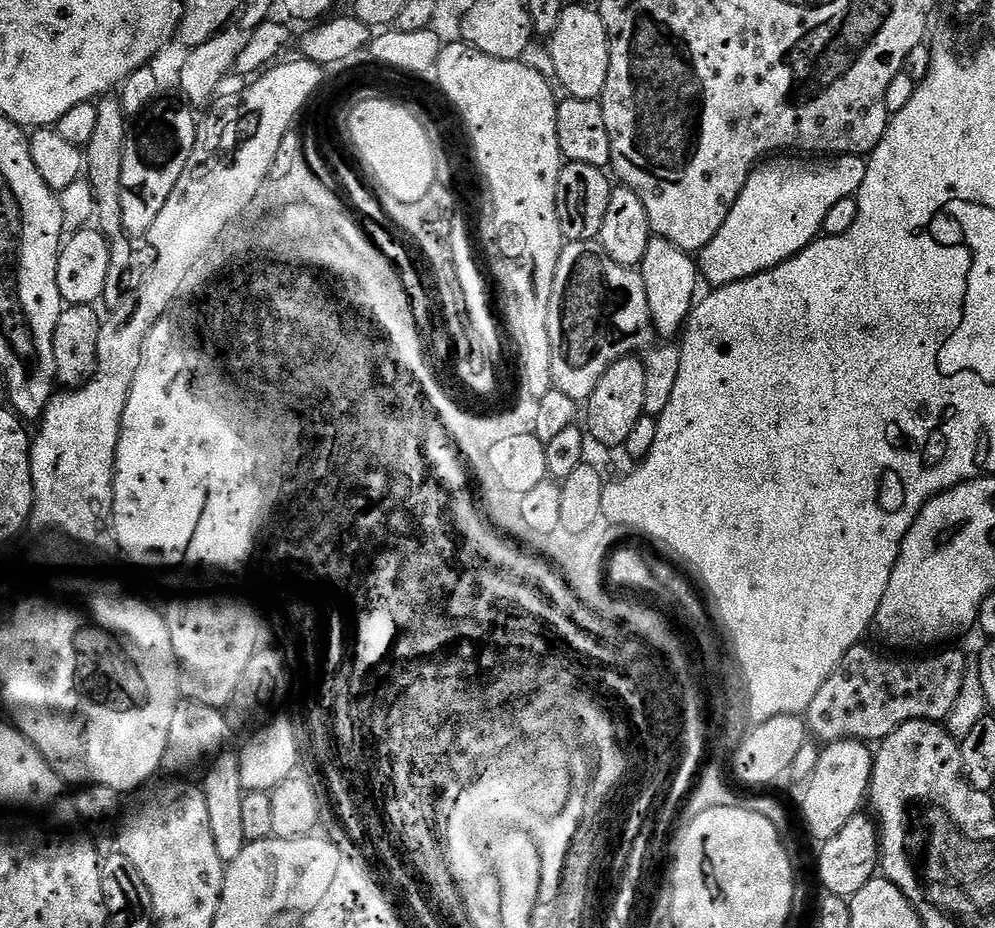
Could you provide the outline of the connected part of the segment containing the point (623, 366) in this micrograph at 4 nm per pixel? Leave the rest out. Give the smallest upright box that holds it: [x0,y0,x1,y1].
[586,354,646,447]

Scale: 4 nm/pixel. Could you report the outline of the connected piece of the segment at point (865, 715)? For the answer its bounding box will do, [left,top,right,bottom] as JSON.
[806,642,970,744]

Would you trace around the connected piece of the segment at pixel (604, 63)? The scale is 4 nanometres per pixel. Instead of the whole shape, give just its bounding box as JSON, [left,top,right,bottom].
[547,3,610,100]

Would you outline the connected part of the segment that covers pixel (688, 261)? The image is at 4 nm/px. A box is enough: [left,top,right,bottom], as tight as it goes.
[638,235,702,338]

